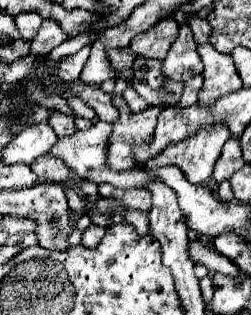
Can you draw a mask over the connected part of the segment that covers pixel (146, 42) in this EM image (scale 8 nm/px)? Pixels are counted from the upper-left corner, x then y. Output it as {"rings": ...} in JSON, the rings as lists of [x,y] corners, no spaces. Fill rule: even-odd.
{"rings":[[[175,18],[159,20],[159,24],[155,24],[151,32],[143,32],[135,36],[135,40],[131,40],[129,52],[145,56],[145,58],[165,60],[171,44],[175,42],[177,30],[179,30],[179,22]]]}

